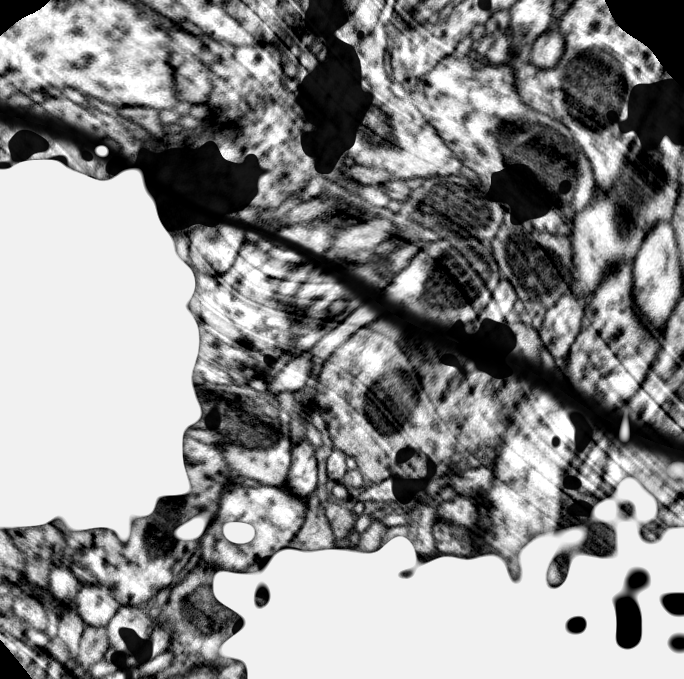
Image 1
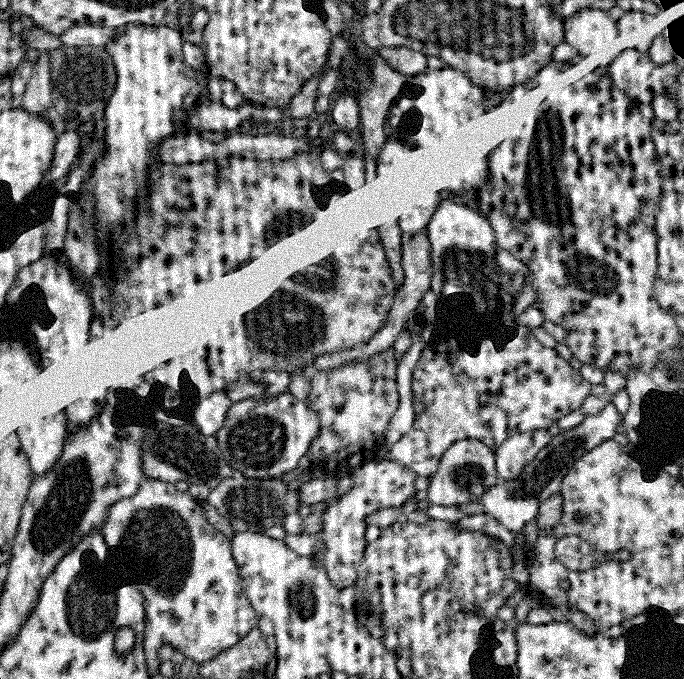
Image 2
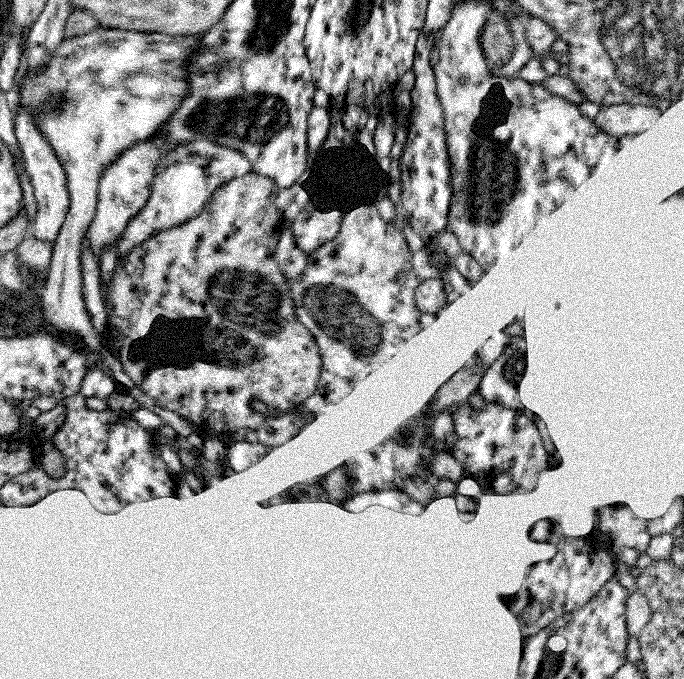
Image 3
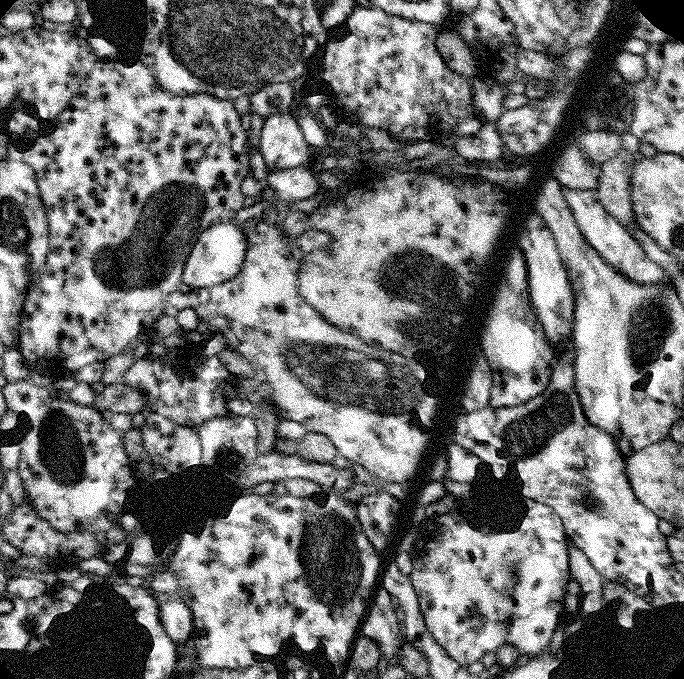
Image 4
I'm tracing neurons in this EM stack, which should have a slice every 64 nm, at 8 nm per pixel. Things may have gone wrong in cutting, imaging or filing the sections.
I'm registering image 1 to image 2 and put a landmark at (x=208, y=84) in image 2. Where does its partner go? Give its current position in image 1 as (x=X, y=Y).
(x=463, y=546)

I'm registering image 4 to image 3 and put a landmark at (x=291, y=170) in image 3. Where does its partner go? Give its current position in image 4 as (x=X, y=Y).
(x=464, y=427)

